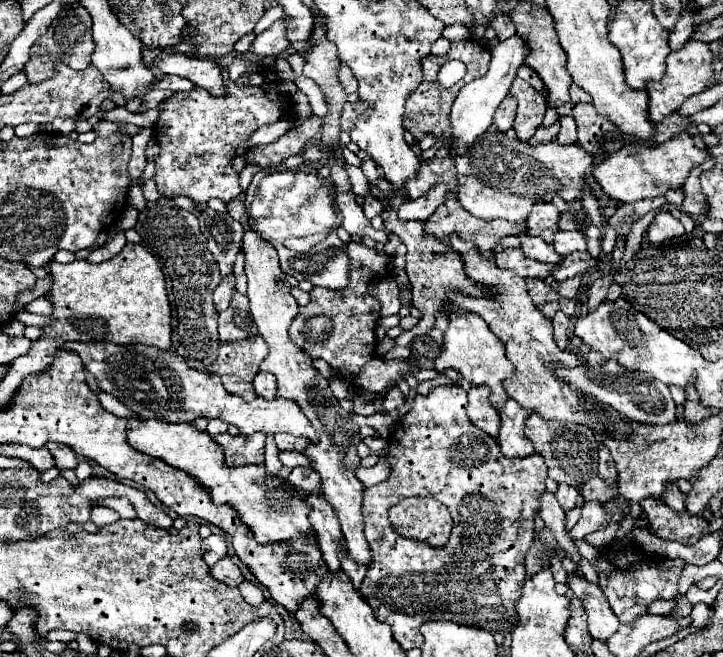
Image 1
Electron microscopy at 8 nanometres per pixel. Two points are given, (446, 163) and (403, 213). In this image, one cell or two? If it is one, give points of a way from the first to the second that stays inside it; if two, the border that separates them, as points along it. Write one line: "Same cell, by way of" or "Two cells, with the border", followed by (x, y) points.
Two cells, with the border (408, 199), (419, 199), (422, 195), (426, 194), (426, 191), (439, 184), (446, 184), (451, 188), (450, 192)

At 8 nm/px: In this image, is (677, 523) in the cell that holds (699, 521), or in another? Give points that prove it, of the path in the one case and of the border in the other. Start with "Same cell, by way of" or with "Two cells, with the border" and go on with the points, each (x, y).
Same cell, by way of (691, 530)

